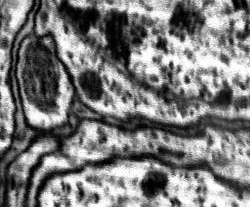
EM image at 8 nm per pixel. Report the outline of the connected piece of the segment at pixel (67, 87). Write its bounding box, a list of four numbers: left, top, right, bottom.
[16,35,74,133]

